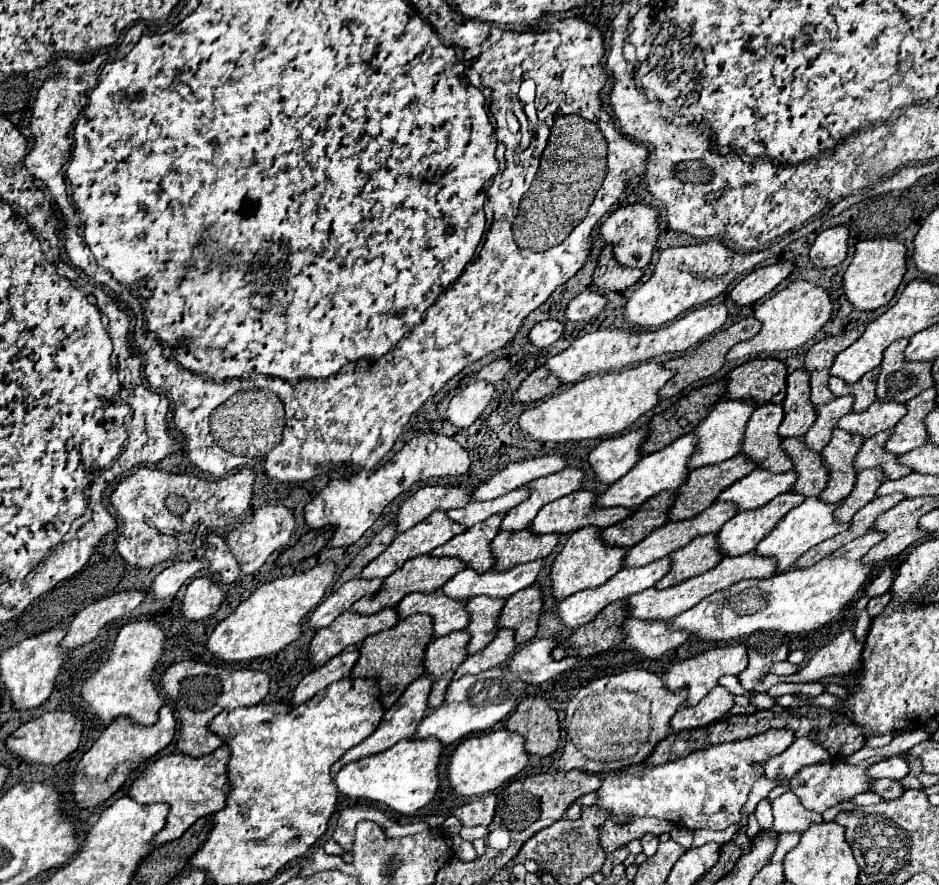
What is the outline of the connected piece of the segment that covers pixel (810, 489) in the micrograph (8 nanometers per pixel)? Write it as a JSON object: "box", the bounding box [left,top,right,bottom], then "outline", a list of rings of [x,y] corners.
{"box":[783,437,829,497],"outline":[[[797,437],[783,439],[783,449],[793,459],[795,471],[799,471],[799,479],[793,491],[805,497],[819,495],[829,481],[829,471],[827,471],[827,465],[823,463],[821,453],[815,453],[803,443],[803,439],[797,439]]]}

